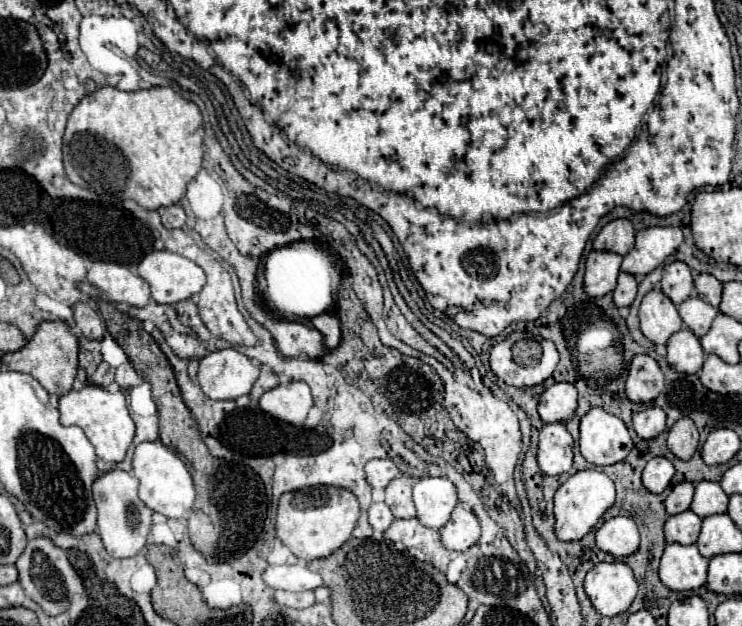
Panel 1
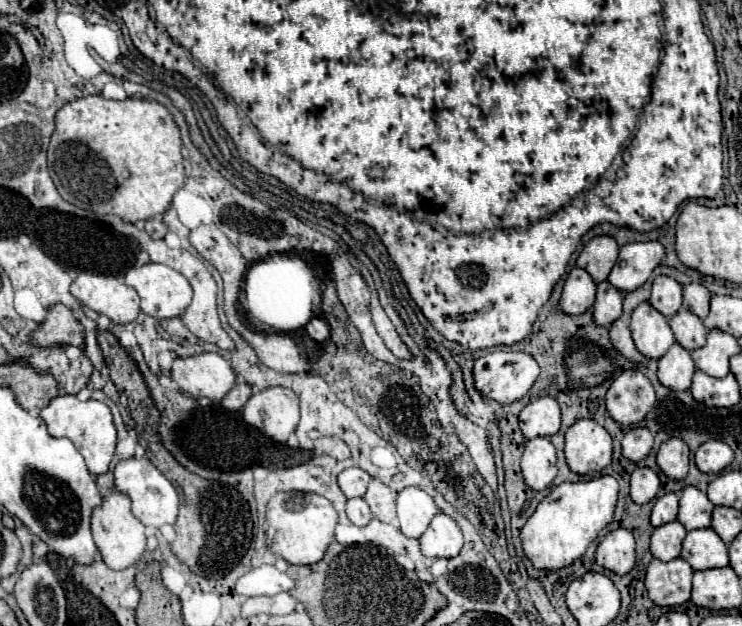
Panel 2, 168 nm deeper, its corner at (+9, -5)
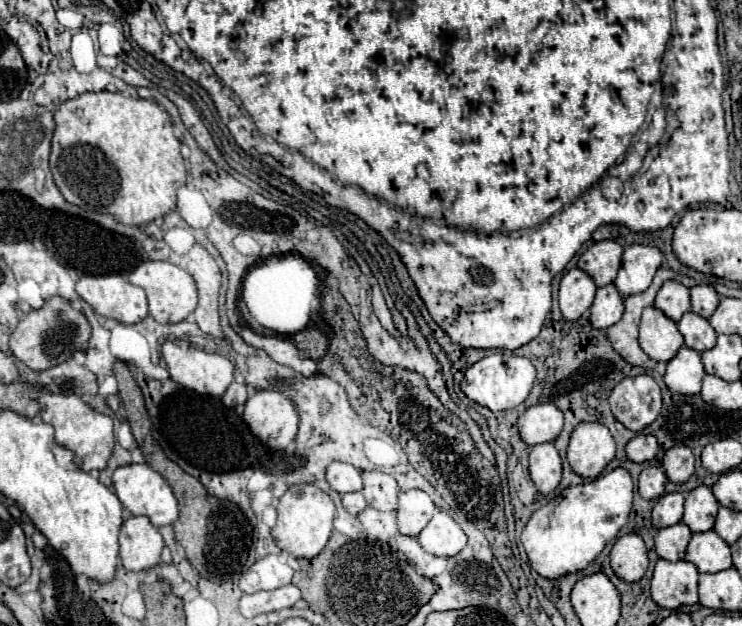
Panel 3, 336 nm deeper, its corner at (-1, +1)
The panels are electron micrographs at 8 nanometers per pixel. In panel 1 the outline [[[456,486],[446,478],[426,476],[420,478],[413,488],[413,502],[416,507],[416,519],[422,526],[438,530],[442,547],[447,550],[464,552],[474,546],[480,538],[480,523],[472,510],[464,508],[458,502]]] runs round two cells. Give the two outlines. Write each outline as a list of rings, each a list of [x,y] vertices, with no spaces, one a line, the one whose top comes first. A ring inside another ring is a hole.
[[[426,476],[413,488],[416,519],[422,526],[438,530],[449,522],[458,502],[456,486],[446,478]]]
[[[456,504],[449,522],[446,522],[439,532],[444,549],[464,552],[478,542],[480,523],[472,510],[464,508],[462,504]]]

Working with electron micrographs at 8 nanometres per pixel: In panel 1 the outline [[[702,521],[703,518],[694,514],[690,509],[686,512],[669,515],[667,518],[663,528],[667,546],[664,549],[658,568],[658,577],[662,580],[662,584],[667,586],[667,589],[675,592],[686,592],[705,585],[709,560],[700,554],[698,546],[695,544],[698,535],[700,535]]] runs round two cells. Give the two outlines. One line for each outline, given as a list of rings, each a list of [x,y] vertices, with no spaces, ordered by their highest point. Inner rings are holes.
[[[692,510],[669,515],[664,526],[664,536],[667,544],[677,543],[690,545],[696,543],[702,527],[703,518]]]
[[[677,543],[667,544],[660,560],[658,577],[662,580],[662,584],[667,586],[667,589],[675,592],[693,591],[705,585],[708,562],[709,560],[700,554],[698,546],[695,543],[690,545]]]

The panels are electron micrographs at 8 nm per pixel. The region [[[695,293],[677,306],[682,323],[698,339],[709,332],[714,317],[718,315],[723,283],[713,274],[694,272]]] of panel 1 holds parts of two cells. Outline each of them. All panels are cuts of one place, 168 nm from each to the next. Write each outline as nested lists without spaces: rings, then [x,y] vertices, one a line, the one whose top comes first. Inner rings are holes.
[[[694,272],[693,284],[695,295],[704,302],[709,302],[710,306],[718,309],[721,302],[723,283],[716,279],[713,274]]]
[[[695,294],[677,306],[677,309],[685,328],[691,330],[698,339],[709,332],[714,317],[719,313],[709,302],[704,302]]]

